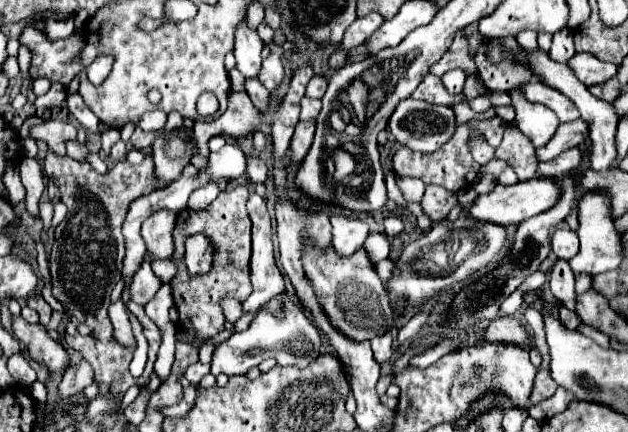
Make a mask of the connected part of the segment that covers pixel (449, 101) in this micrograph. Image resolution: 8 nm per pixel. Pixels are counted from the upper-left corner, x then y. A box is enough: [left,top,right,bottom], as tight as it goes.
[410,72,466,106]

